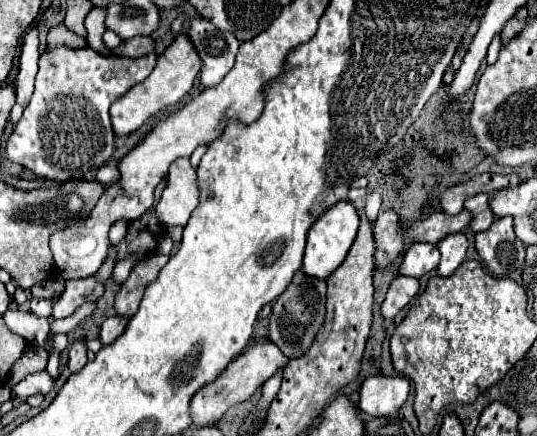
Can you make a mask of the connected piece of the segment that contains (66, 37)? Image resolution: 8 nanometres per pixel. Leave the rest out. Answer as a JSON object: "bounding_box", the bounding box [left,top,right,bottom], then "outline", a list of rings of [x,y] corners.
{"bounding_box":[48,24,86,48],"outline":[[[58,24],[54,26],[50,32],[48,32],[48,48],[54,48],[54,46],[70,46],[70,48],[84,48],[86,46],[86,38],[82,36],[76,36],[72,34],[64,24]]]}

